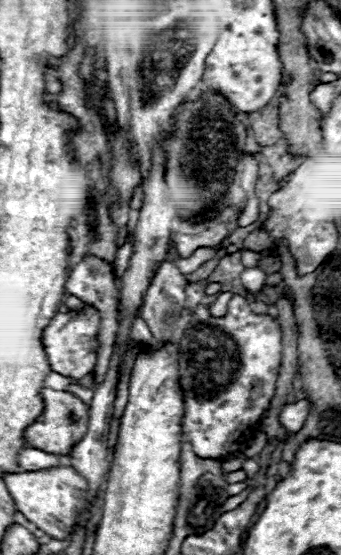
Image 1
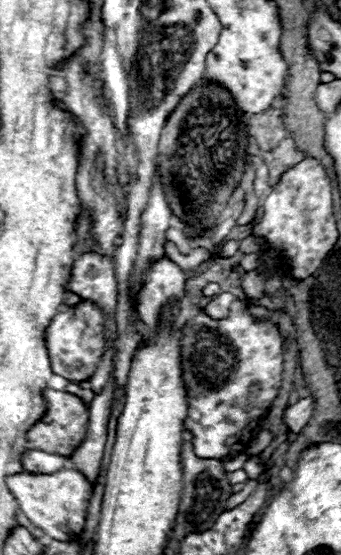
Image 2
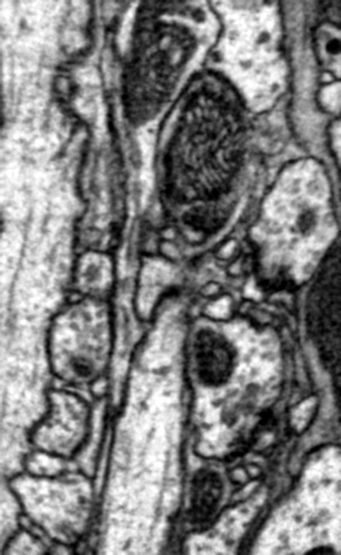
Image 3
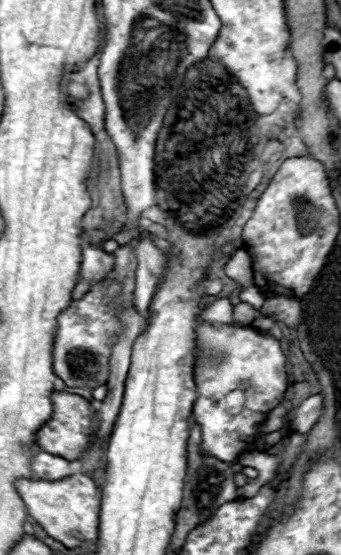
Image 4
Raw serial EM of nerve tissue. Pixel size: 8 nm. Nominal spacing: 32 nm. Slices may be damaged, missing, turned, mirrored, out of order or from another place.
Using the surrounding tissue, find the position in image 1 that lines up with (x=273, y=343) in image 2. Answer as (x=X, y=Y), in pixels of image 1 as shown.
(x=273, y=343)

